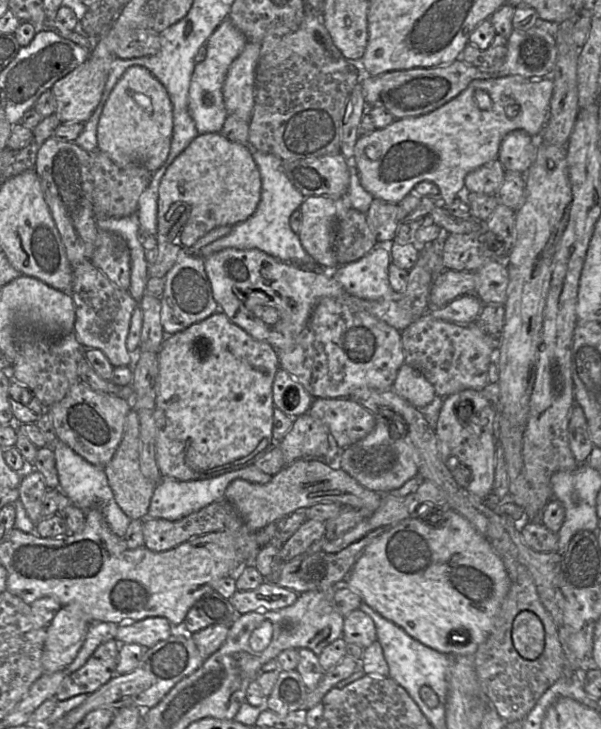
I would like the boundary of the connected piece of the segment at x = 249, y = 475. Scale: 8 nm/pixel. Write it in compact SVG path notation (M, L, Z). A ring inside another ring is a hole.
M248 465L238 470L225 472L218 476L205 479L182 481L174 478L162 477L154 488L146 518L161 518L170 521L180 520L213 502L223 499L225 497L226 488L236 479L244 479L256 484L266 484L271 481L272 476L259 470L254 465Z

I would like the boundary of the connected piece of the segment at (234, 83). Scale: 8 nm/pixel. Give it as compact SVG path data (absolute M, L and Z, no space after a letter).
M247 42L243 52L230 66L223 85L228 115L250 121L254 108L255 70L261 43Z

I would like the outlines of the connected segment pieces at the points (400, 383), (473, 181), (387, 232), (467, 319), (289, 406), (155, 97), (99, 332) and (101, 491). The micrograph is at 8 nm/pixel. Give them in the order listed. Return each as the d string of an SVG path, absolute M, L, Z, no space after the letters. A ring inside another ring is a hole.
M406 362L399 368L392 388L418 409L423 409L437 397L434 386L421 372Z
M494 159L471 171L465 178L465 187L469 192L497 195L505 177L505 168Z
M374 198L366 214L368 224L379 243L393 242L400 226L399 205L380 198Z
M474 293L464 294L441 308L430 308L429 312L437 319L456 323L473 324L479 316L484 303Z
M280 368L273 382L274 406L294 420L307 413L314 398L289 372Z
M134 65L129 67L115 84L114 88L110 92L108 99L103 107L102 113L100 115L98 127L97 127L97 140L98 140L98 150L106 153L108 157L119 167L125 167L128 164L140 164L148 169L150 172L154 173L158 170L166 161L167 156L171 147L173 133L173 106L168 95L167 90L163 84L145 67Z
M91 260L73 268L72 289L69 293L75 305L74 334L85 348L101 350L113 367L133 366L135 357L127 350L131 317L138 303L128 290L117 287Z
M58 439L53 443L52 449L55 455L55 465L59 478L58 489L69 498L72 504L83 511L93 507L98 508L103 513L112 532L123 537L132 520L116 503L104 468L91 464Z

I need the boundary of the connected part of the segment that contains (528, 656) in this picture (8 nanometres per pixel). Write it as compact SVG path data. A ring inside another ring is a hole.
M522 611L512 625L512 643L518 654L526 660L537 659L544 648L544 627L531 611Z

